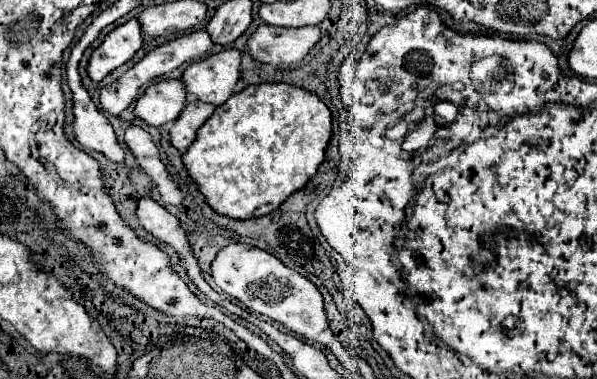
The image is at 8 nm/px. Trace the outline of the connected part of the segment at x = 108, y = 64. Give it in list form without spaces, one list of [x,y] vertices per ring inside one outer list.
[[[128,20],[126,24],[114,28],[106,34],[104,42],[92,52],[88,62],[88,76],[92,82],[104,80],[114,68],[128,62],[136,50],[142,46],[142,30],[138,20]]]

